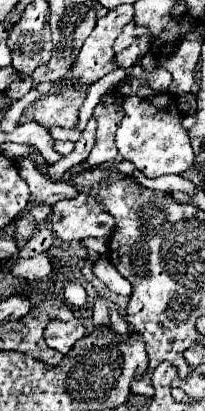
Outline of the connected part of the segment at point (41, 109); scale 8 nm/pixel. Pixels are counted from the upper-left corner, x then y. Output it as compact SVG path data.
M75 89L45 95L33 105L33 119L43 127L75 127L85 95Z

